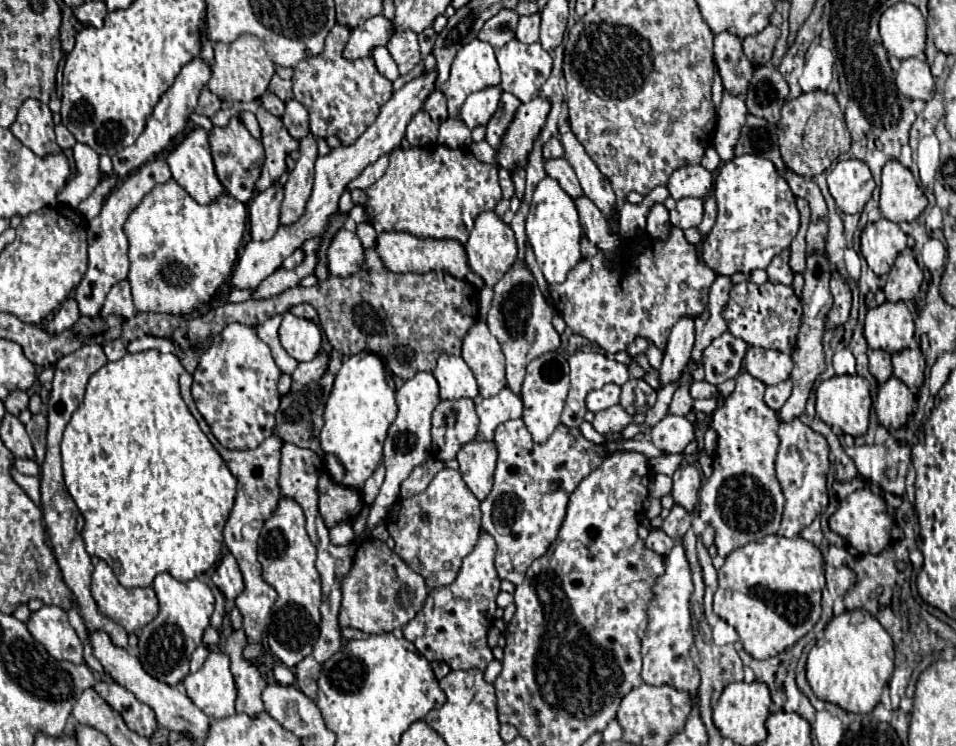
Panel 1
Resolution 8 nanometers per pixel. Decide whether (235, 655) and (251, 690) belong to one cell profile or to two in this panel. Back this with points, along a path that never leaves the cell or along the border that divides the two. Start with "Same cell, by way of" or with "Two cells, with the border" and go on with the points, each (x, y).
Same cell, by way of (247, 689)

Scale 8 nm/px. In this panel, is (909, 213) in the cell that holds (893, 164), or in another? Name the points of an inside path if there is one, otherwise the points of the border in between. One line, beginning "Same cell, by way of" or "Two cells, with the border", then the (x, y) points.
Same cell, by way of (895, 174), (895, 197)

